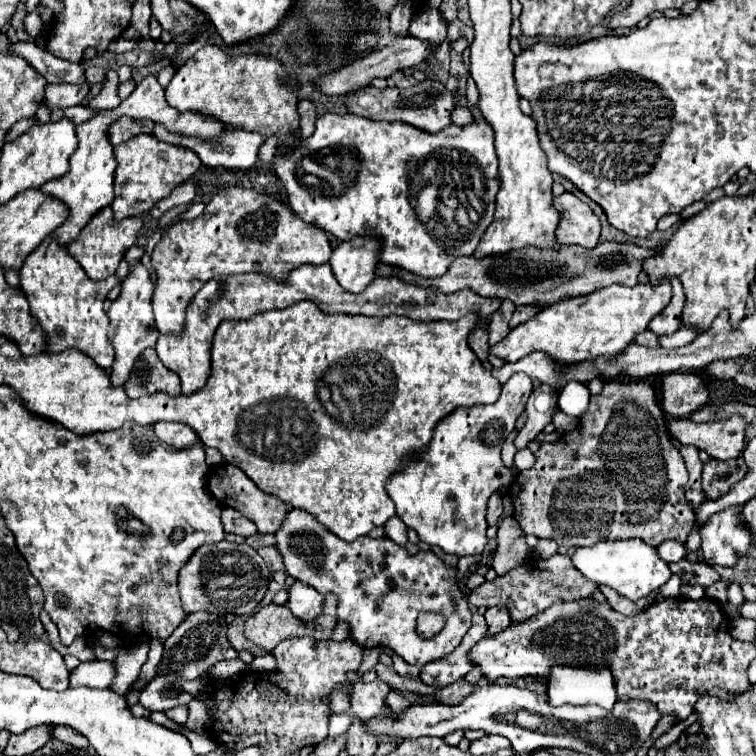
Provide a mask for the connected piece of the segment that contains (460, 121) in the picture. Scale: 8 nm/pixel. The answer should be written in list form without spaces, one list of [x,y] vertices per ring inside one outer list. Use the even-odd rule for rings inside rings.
[[[464,106],[454,108],[454,124],[466,126],[466,124],[472,124],[472,122],[474,122],[474,116],[472,116],[470,108],[464,108]]]

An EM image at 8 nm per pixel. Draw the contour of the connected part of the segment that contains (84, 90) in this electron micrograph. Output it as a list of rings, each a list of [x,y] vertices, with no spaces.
[[[48,84],[44,102],[54,108],[68,108],[78,106],[90,92],[90,84]]]

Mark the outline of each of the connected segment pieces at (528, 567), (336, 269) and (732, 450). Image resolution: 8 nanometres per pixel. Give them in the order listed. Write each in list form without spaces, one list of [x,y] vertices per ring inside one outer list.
[[[554,554],[548,560],[542,558],[530,558],[522,566],[506,572],[504,576],[498,576],[492,582],[484,582],[476,590],[470,592],[468,602],[472,606],[500,606],[504,604],[510,610],[510,616],[514,622],[522,622],[532,618],[534,614],[546,610],[552,606],[556,600],[560,602],[570,602],[570,600],[582,600],[582,598],[592,598],[592,594],[598,590],[598,584],[586,580],[582,572],[572,564],[572,558],[566,554]]]
[[[358,236],[352,240],[340,242],[340,246],[334,248],[332,258],[330,258],[332,272],[334,272],[336,280],[340,282],[340,286],[354,294],[362,292],[376,278],[378,264],[380,264],[380,252],[382,252],[382,244],[378,238],[372,238],[372,236]]]
[[[742,414],[706,424],[692,422],[690,418],[672,418],[668,430],[680,444],[692,444],[718,460],[738,458],[746,448],[746,420]]]

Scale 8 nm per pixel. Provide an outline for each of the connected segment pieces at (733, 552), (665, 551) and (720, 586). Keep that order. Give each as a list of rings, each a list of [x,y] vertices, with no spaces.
[[[732,506],[708,518],[702,526],[702,554],[710,566],[732,568],[738,558],[746,556],[750,548],[750,536],[738,528],[740,506]]]
[[[666,540],[658,546],[658,554],[666,560],[666,562],[676,562],[682,560],[686,556],[686,544],[678,542],[678,540]]]
[[[720,580],[720,582],[712,584],[712,586],[708,586],[708,588],[706,588],[706,596],[708,596],[710,600],[718,602],[718,604],[726,602],[726,584]]]

